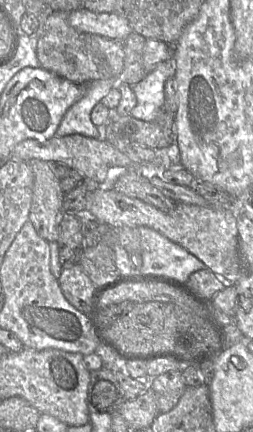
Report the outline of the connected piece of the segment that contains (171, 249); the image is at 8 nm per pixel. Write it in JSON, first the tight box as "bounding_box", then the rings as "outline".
{"bounding_box":[137,226,206,285],"outline":[[[147,226],[137,229],[141,236],[142,276],[182,285],[192,273],[206,268],[200,259],[158,231]]]}

